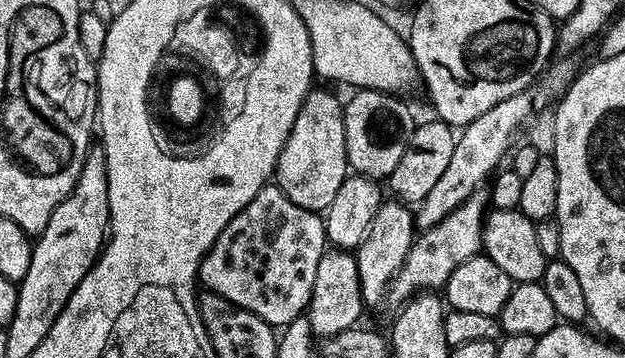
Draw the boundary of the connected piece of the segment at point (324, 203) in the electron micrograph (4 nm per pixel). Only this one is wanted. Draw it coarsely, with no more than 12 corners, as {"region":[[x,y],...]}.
{"region":[[312,90],[296,111],[274,183],[327,213],[350,175],[344,110]]}

